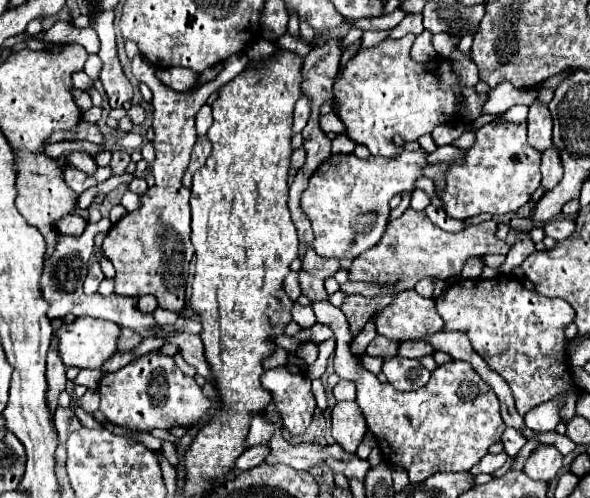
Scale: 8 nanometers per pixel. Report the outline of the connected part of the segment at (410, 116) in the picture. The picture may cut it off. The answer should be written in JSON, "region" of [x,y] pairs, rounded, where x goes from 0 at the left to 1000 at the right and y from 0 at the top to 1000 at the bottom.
{"region":[[[697,66],[686,70],[686,74],[680,74],[680,78],[659,78],[659,74],[656,74],[656,78],[649,78],[639,94],[615,98],[615,102],[608,102],[602,114],[595,114],[595,118],[585,127],[585,135],[575,139],[575,147],[571,147],[571,155],[568,155],[568,167],[564,167],[564,207],[571,211],[568,231],[571,231],[575,243],[585,251],[581,271],[592,275],[598,287],[619,291],[632,315],[666,315],[666,311],[676,311],[683,299],[666,287],[666,275],[669,275],[669,271],[676,271],[686,287],[693,287],[693,283],[707,283],[714,271],[731,267],[737,255],[754,251],[754,247],[758,247],[758,235],[778,235],[781,243],[798,247],[798,243],[805,243],[805,235],[815,235],[815,231],[819,231],[819,211],[822,211],[822,203],[825,203],[825,191],[812,191],[812,187],[805,183],[805,175],[788,175],[788,171],[778,163],[778,151],[764,139],[764,127],[749,114],[742,114],[746,127],[737,131],[737,139],[734,139],[734,131],[727,131],[727,127],[703,127],[703,122],[697,118],[697,110],[693,110],[700,82],[703,82],[703,70],[697,70]]]}

